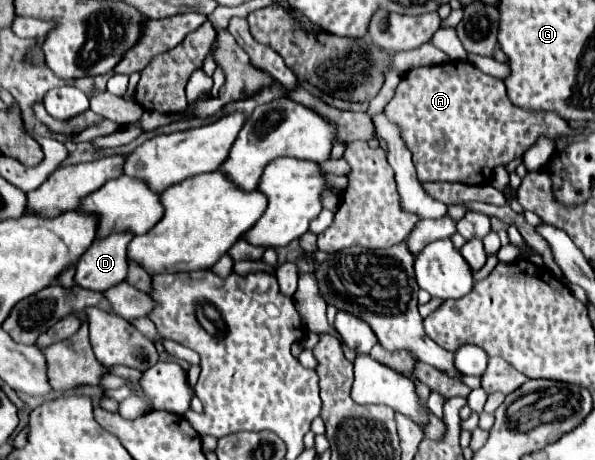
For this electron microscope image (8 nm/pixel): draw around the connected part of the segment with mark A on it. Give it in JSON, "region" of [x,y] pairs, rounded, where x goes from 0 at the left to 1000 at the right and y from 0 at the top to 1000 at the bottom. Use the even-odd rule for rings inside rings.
{"region":[[[753,133],[753,137],[739,137],[739,141],[719,141],[719,146],[699,146],[699,150],[689,150],[679,159],[676,176],[669,180],[666,189],[666,207],[662,215],[649,228],[649,250],[655,263],[669,267],[676,276],[676,298],[679,307],[686,311],[686,324],[692,328],[696,337],[696,359],[699,359],[699,372],[703,372],[703,389],[706,393],[763,393],[763,398],[780,398],[780,402],[813,402],[813,398],[824,398],[827,393],[827,380],[830,380],[830,363],[837,359],[850,359],[857,354],[864,341],[874,341],[887,328],[887,320],[894,320],[901,311],[901,302],[908,293],[918,293],[924,302],[938,302],[938,298],[955,298],[955,293],[965,293],[965,285],[958,285],[955,267],[948,259],[941,259],[941,250],[934,250],[931,241],[887,241],[887,237],[874,237],[867,233],[854,207],[850,207],[850,185],[817,159],[810,159],[803,146],[797,146],[793,137],[787,133]]]}

